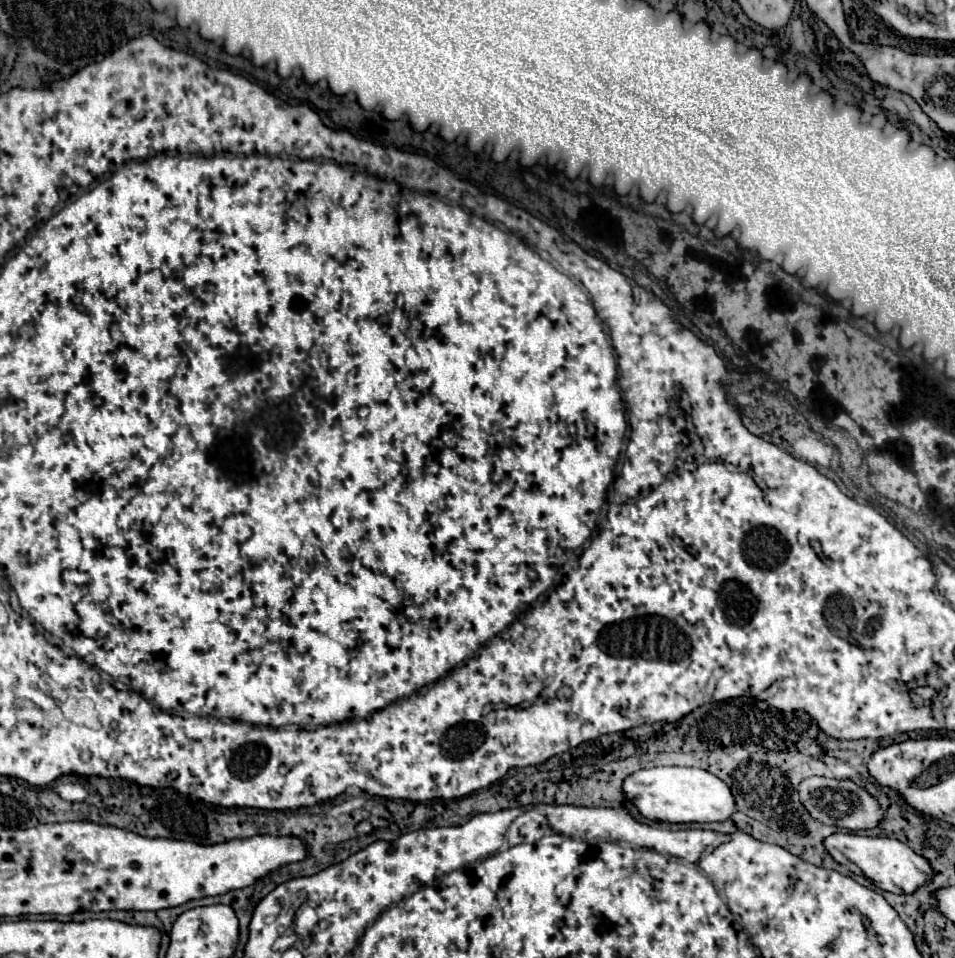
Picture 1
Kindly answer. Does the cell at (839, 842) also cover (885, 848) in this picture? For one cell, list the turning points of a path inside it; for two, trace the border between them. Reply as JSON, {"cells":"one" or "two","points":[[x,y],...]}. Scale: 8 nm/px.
{"cells":"one","points":[[849,842]]}

